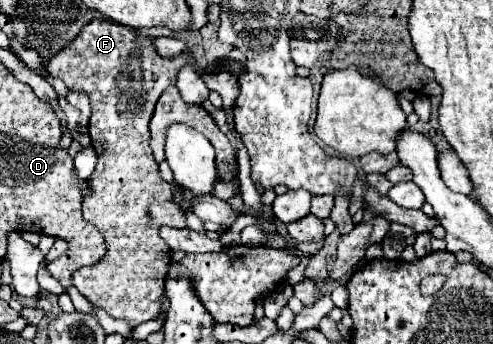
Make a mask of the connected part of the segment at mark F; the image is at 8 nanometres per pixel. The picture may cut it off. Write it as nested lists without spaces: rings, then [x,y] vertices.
[[[95,18],[47,66],[51,76],[61,78],[73,90],[87,92],[91,100],[89,136],[97,152],[97,166],[87,180],[89,190],[83,198],[83,216],[103,232],[107,256],[97,266],[79,268],[73,274],[73,284],[97,308],[131,326],[161,316],[171,250],[159,236],[159,228],[187,228],[183,210],[173,202],[171,184],[163,182],[151,154],[149,120],[155,104],[161,92],[177,82],[177,72],[186,64],[194,67],[209,90],[225,100],[227,112],[231,112],[239,95],[238,80],[233,74],[205,72],[190,52],[173,59],[161,58],[151,40],[139,36],[133,28]]]

